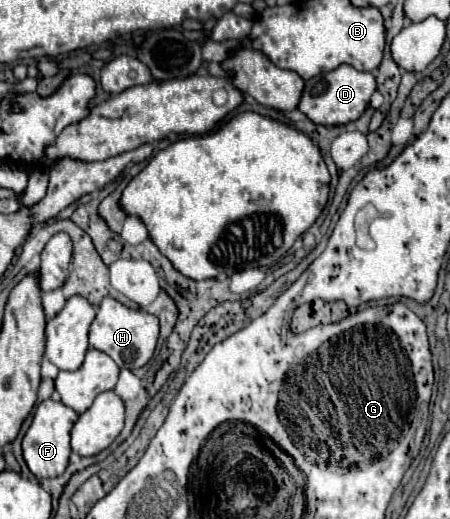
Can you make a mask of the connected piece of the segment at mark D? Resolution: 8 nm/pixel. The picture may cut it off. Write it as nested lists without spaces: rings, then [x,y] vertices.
[[[342,64],[336,70],[314,76],[306,82],[306,88],[304,88],[302,100],[298,104],[298,110],[302,110],[316,124],[324,124],[324,126],[348,124],[348,122],[358,120],[364,114],[374,90],[376,90],[374,74],[360,72],[354,66]]]

